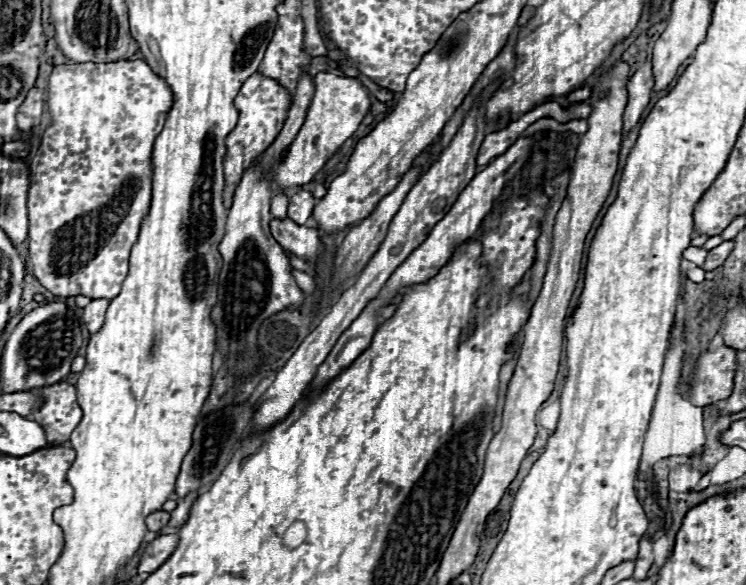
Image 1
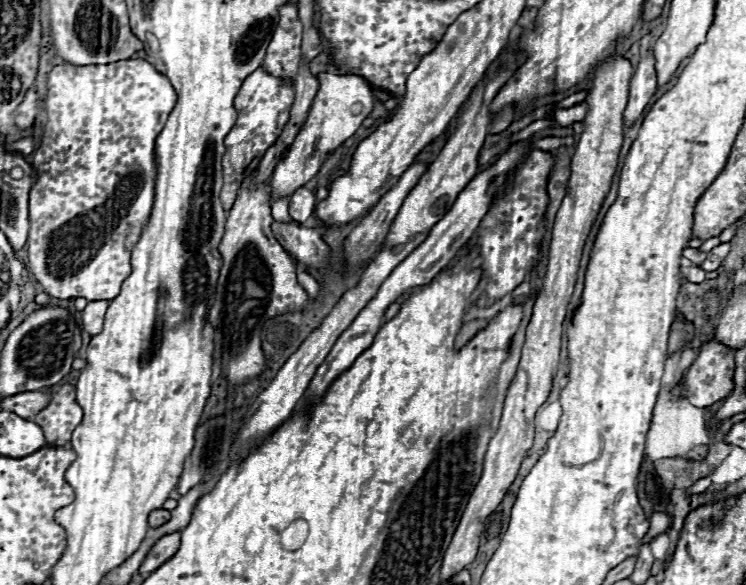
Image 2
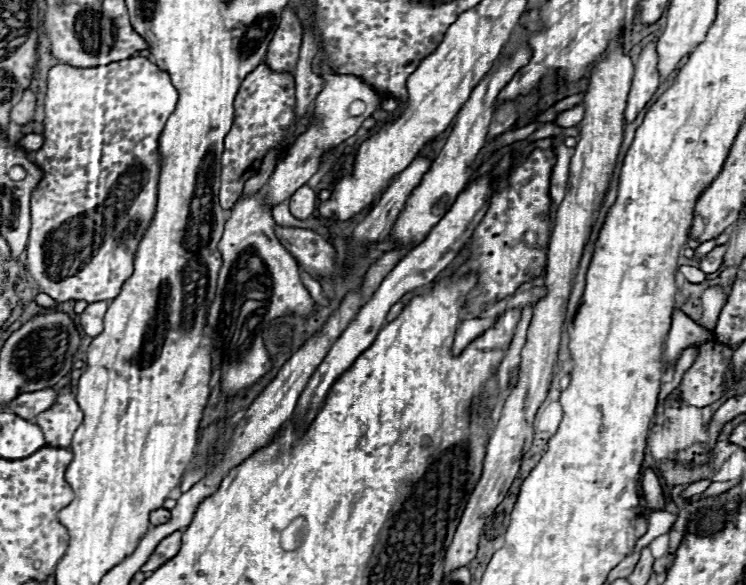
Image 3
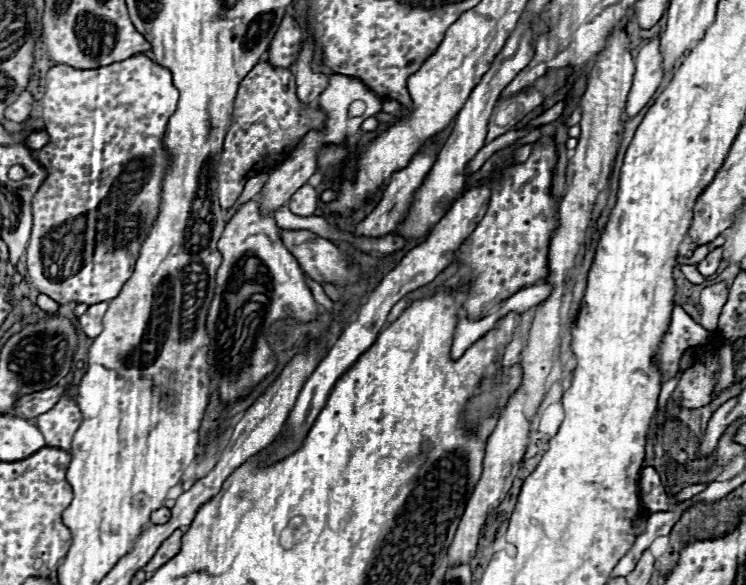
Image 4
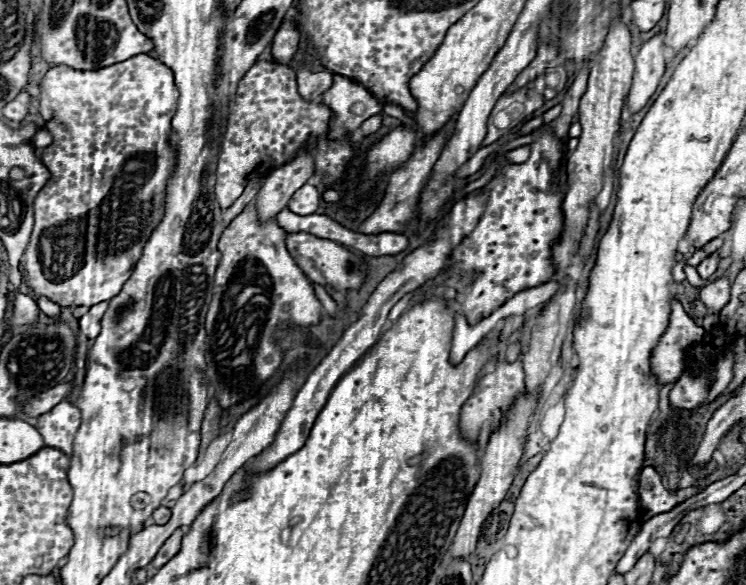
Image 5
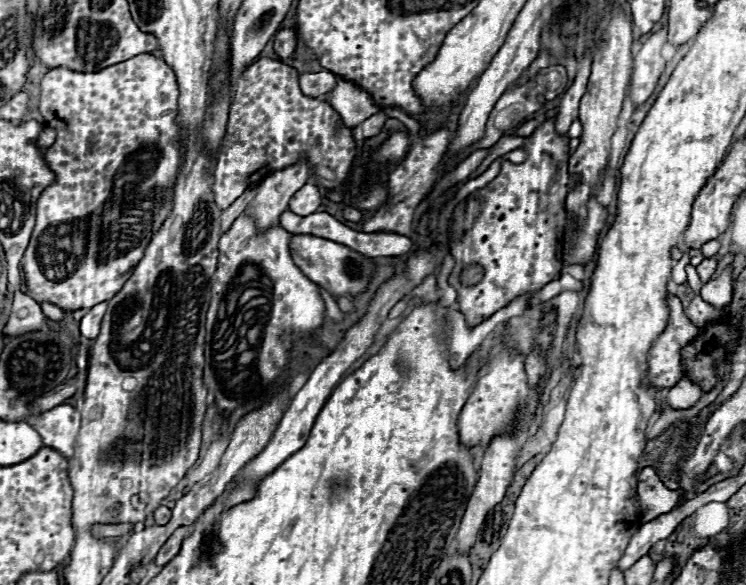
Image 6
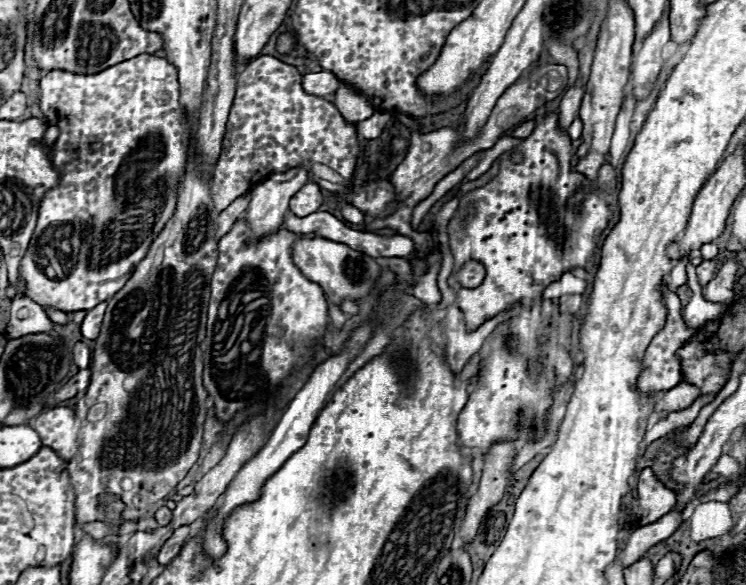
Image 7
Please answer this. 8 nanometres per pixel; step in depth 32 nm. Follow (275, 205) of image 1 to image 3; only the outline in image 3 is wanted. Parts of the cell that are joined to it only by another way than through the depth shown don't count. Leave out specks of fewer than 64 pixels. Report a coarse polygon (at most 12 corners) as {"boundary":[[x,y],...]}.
{"boundary":[[288,202],[274,206],[276,224],[290,228],[312,228],[310,220],[296,220]]}

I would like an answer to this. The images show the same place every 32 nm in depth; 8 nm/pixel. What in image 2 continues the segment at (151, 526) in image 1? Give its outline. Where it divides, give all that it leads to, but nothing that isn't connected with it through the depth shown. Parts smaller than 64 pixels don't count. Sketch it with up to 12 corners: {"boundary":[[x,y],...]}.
{"boundary":[[164,508],[152,512],[148,516],[150,528],[168,522],[170,512]]}

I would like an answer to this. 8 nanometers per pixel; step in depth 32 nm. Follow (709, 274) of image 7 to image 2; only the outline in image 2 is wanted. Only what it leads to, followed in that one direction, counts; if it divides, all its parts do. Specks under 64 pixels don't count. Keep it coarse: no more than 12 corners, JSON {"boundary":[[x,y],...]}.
{"boundary":[[720,244],[708,252],[700,264],[704,272],[722,266],[730,244]]}

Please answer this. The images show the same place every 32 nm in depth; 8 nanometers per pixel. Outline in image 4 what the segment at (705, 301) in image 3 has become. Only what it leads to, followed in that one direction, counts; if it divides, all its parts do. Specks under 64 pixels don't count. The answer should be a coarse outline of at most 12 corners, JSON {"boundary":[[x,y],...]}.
{"boundary":[[718,282],[702,290],[700,324],[712,332],[728,300],[728,284]]}

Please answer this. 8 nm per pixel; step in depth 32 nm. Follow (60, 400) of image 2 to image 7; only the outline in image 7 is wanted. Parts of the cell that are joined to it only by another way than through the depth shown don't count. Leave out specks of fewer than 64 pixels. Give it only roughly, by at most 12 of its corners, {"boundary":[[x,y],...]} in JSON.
{"boundary":[[50,408],[30,426],[62,460],[78,452],[80,420]]}

